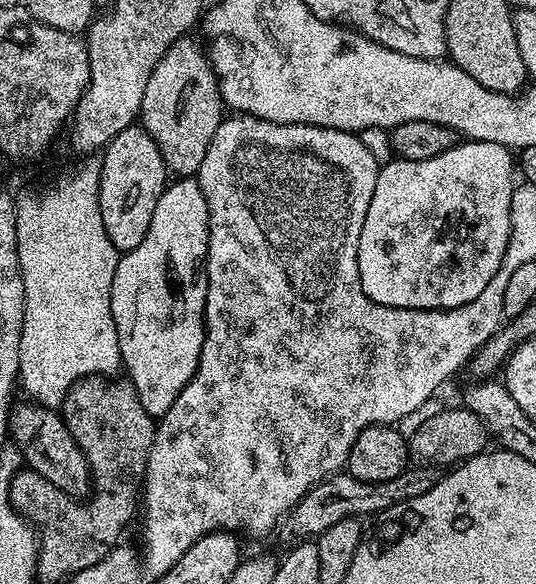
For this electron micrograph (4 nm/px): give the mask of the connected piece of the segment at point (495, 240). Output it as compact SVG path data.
M458 141L447 152L439 152L439 156L431 156L431 160L407 160L394 157L393 161L384 163L377 171L375 192L371 195L371 205L367 207L367 220L363 220L363 232L359 232L359 280L363 292L375 304L394 306L395 308L415 308L416 310L450 310L463 304L471 304L483 288L495 276L500 261L507 250L509 233L511 232L511 196L515 189L514 155L503 144L490 142Z

